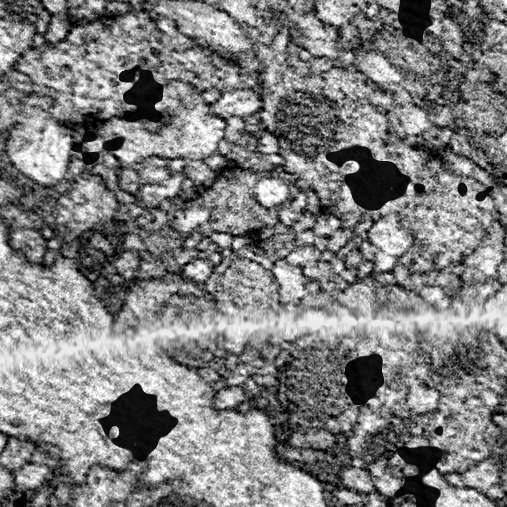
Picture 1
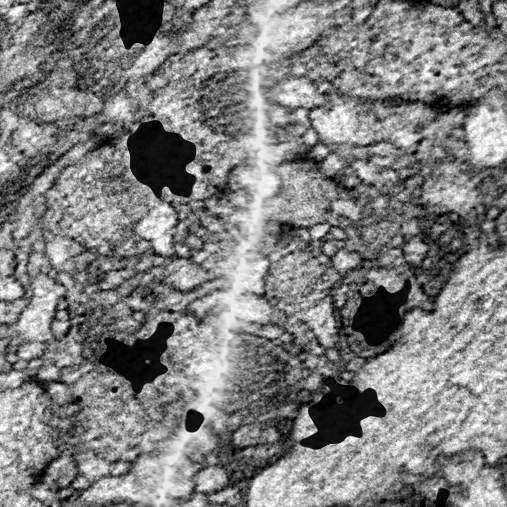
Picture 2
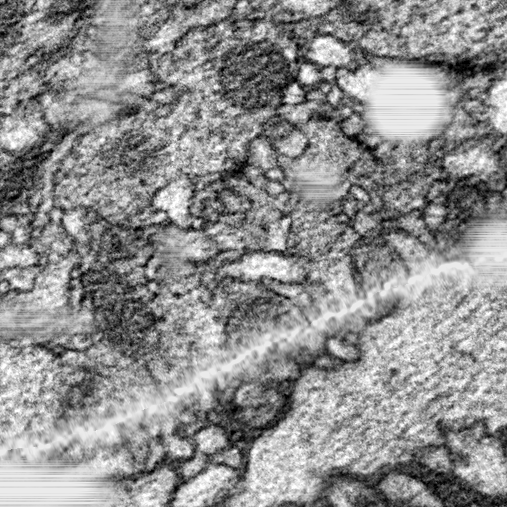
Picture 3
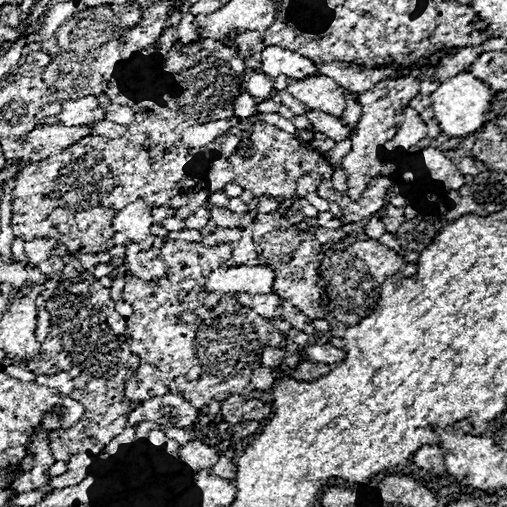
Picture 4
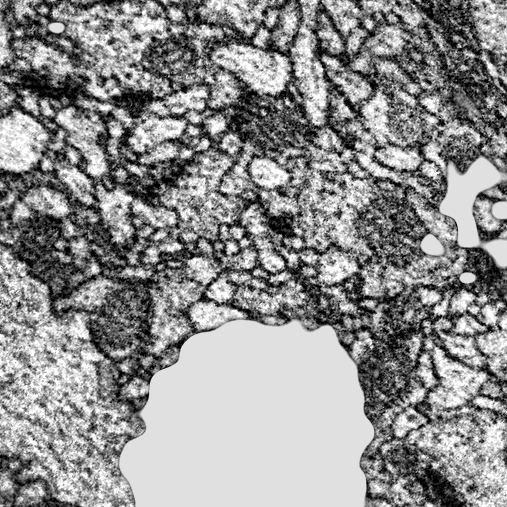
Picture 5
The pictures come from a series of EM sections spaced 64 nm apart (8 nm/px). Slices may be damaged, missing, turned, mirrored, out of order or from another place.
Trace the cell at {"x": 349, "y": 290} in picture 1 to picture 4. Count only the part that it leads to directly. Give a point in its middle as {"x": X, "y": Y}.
{"x": 148, "y": 266}

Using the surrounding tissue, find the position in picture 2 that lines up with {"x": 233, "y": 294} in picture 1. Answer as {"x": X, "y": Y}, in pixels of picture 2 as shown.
{"x": 312, "y": 284}

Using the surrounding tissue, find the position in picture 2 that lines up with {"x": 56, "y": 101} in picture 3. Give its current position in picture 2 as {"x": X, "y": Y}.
{"x": 36, "y": 134}

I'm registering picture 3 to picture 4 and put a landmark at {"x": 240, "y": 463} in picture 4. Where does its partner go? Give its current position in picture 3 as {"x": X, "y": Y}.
{"x": 251, "y": 455}

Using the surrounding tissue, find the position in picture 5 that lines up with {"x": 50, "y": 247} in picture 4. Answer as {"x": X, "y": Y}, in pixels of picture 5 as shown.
{"x": 420, "y": 290}

